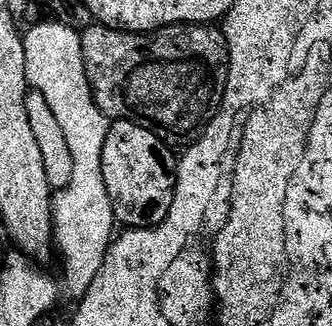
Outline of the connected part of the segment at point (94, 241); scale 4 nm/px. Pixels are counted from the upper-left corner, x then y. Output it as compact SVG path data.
M56 21L48 22L37 23L24 32L27 77L30 88L51 105L51 113L55 113L71 148L71 161L75 161L71 185L53 196L53 237L56 250L65 258L65 283L74 300L80 301L89 292L91 281L99 277L109 244L115 238L113 206L103 181L103 141L107 141L111 120L93 99L79 32Z

